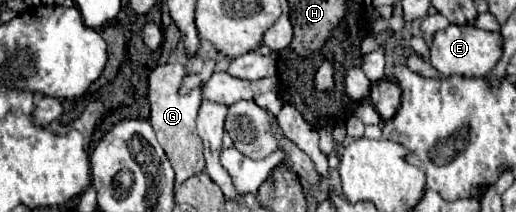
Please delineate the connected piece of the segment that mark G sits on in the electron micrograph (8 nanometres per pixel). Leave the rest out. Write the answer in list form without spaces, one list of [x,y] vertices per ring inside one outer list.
[[[164,64],[152,70],[150,86],[148,86],[148,100],[150,100],[150,124],[158,136],[160,146],[164,148],[174,172],[176,172],[176,186],[188,180],[194,174],[204,170],[204,156],[200,136],[196,132],[196,116],[202,102],[200,88],[190,92],[188,96],[178,94],[180,82],[186,76],[186,70],[180,64]]]

